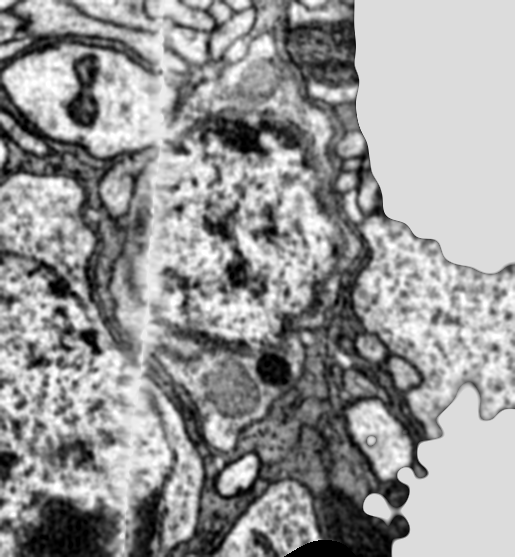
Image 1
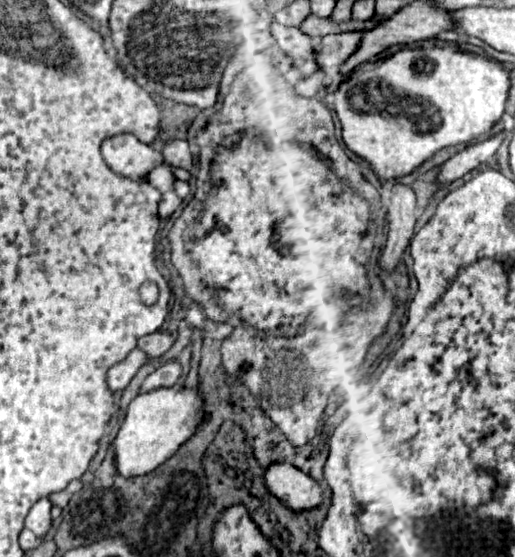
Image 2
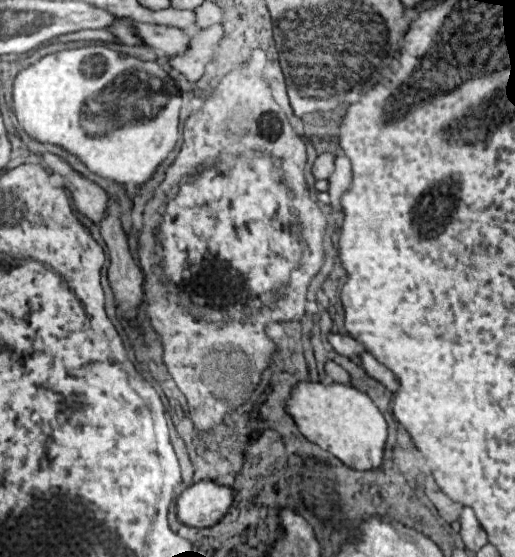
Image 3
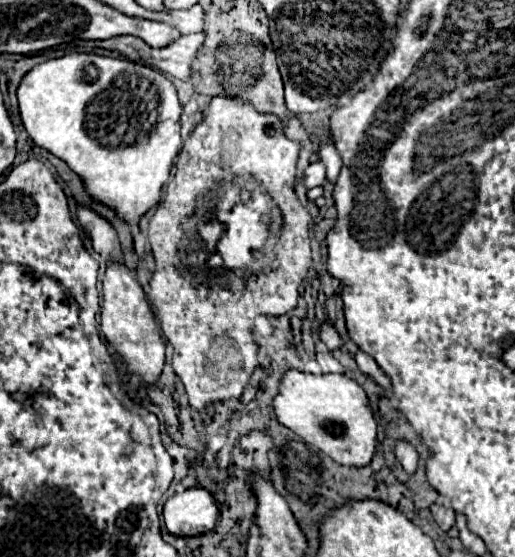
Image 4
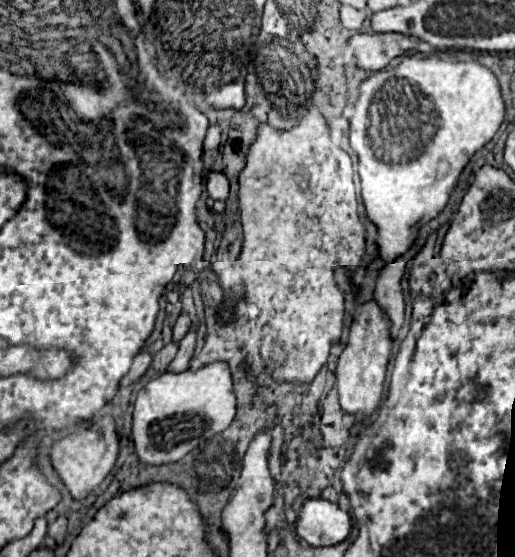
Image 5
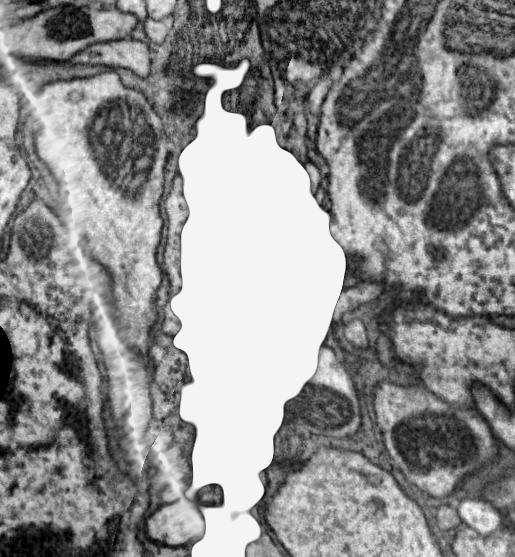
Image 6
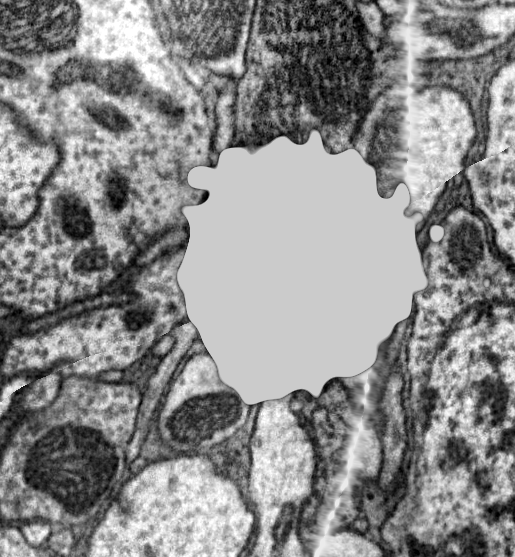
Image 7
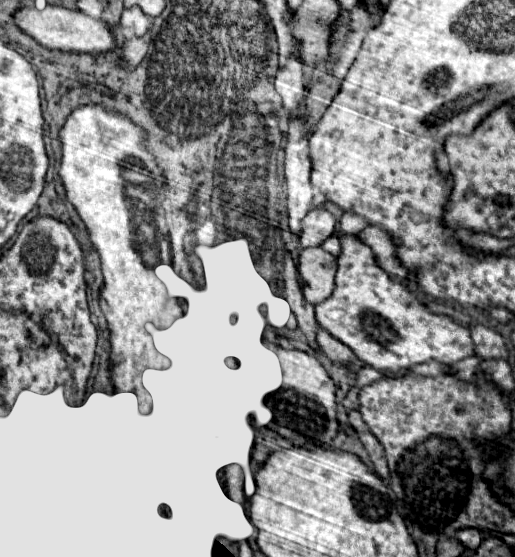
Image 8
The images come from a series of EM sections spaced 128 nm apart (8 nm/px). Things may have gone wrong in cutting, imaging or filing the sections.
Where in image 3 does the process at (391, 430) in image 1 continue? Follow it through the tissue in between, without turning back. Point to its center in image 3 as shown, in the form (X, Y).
(343, 420)

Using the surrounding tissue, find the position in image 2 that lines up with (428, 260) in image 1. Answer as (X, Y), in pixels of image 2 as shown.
(84, 261)

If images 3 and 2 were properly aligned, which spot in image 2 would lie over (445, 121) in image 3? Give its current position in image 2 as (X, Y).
(67, 116)

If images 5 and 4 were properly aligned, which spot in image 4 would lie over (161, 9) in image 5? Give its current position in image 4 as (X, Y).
(366, 11)

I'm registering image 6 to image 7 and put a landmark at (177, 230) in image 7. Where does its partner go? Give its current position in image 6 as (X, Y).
(349, 221)

